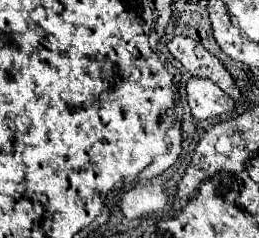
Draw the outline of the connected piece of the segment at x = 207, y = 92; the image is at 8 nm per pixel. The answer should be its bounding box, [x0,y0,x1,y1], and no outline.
[186,78,236,120]

